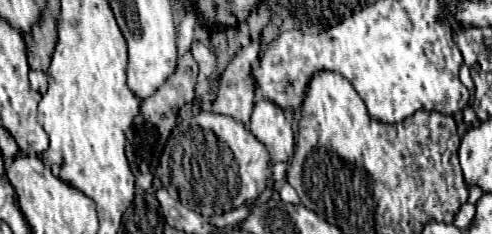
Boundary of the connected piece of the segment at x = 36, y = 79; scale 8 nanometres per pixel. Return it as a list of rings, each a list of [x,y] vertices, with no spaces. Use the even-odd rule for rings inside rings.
[[[31,70],[29,72],[29,82],[31,82],[31,86],[33,86],[33,90],[37,90],[37,92],[47,92],[47,74],[45,72],[35,72],[35,70]]]

